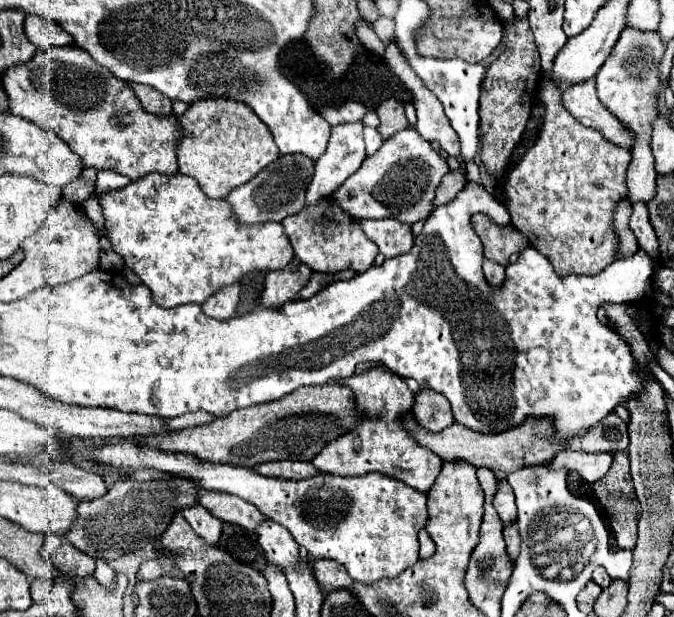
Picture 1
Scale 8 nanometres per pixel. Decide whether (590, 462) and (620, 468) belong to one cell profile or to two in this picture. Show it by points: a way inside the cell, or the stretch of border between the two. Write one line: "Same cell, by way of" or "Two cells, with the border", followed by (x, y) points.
Two cells, with the border (588, 486), (601, 479), (611, 468), (613, 454)

